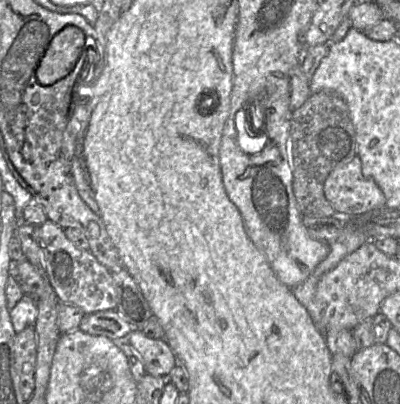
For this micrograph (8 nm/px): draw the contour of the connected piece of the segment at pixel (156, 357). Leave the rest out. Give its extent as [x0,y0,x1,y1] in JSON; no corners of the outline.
[127,330,178,378]

